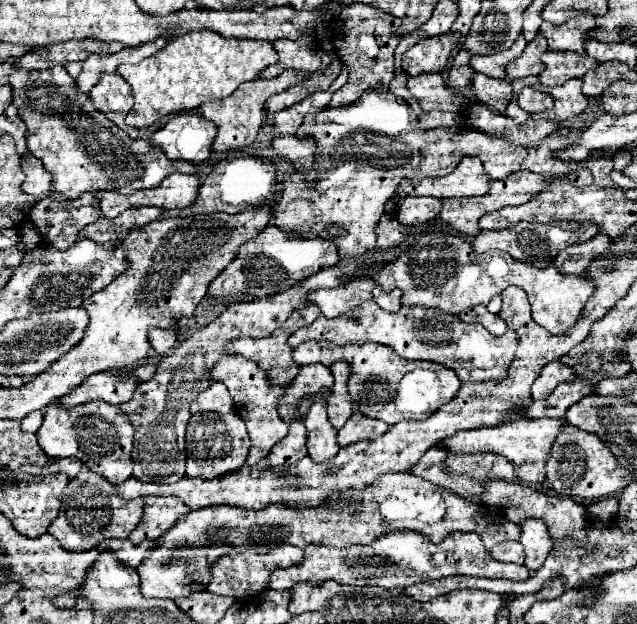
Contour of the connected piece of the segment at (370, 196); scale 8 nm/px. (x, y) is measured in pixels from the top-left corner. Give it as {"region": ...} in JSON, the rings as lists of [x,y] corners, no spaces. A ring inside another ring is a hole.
{"region":[[[366,91],[366,95],[368,95],[368,101],[364,101],[364,103],[362,103],[362,97],[360,97],[360,103],[356,101],[356,103],[352,103],[352,105],[336,107],[336,109],[334,109],[334,107],[328,107],[326,111],[320,111],[320,113],[308,113],[308,115],[304,117],[304,123],[298,127],[296,137],[312,137],[312,139],[316,141],[316,151],[314,151],[316,173],[318,173],[316,183],[320,181],[320,185],[314,185],[314,189],[298,189],[298,187],[290,187],[290,189],[284,189],[284,191],[282,191],[282,199],[280,199],[280,203],[276,205],[276,209],[274,209],[274,223],[276,223],[278,229],[282,229],[282,231],[290,231],[290,233],[300,233],[300,235],[306,235],[306,237],[310,237],[310,235],[312,235],[312,237],[318,237],[318,235],[320,235],[320,237],[328,237],[328,235],[326,235],[326,223],[336,223],[336,227],[342,227],[342,229],[346,231],[346,235],[334,239],[334,243],[338,245],[338,253],[340,253],[340,255],[346,255],[346,253],[366,253],[366,251],[370,251],[370,249],[376,247],[376,235],[374,235],[374,231],[376,231],[378,219],[380,219],[380,215],[384,213],[384,203],[392,197],[392,193],[396,191],[396,187],[400,185],[400,181],[402,181],[402,179],[442,177],[442,175],[454,171],[454,167],[460,163],[462,157],[478,157],[478,159],[482,161],[482,165],[484,165],[484,171],[490,175],[490,179],[504,179],[504,177],[508,177],[510,173],[514,173],[514,171],[524,171],[524,169],[526,169],[526,171],[540,174],[544,177],[550,177],[557,174],[567,175],[578,167],[590,167],[590,171],[592,175],[594,175],[594,183],[596,183],[598,187],[616,187],[616,183],[610,179],[610,173],[614,171],[614,163],[612,163],[612,157],[610,157],[608,151],[594,151],[584,165],[578,165],[574,161],[561,160],[560,158],[555,157],[553,153],[571,147],[576,141],[572,141],[572,144],[570,145],[561,146],[560,135],[558,132],[546,137],[545,141],[536,147],[510,147],[508,143],[502,143],[502,139],[486,139],[486,135],[478,135],[476,131],[466,131],[466,129],[462,129],[462,127],[436,127],[436,129],[422,129],[420,123],[418,123],[418,117],[414,119],[414,111],[412,111],[412,107],[410,107],[408,103],[398,101],[398,99],[394,99],[392,95],[388,95],[388,93],[380,93],[380,91]]]}

